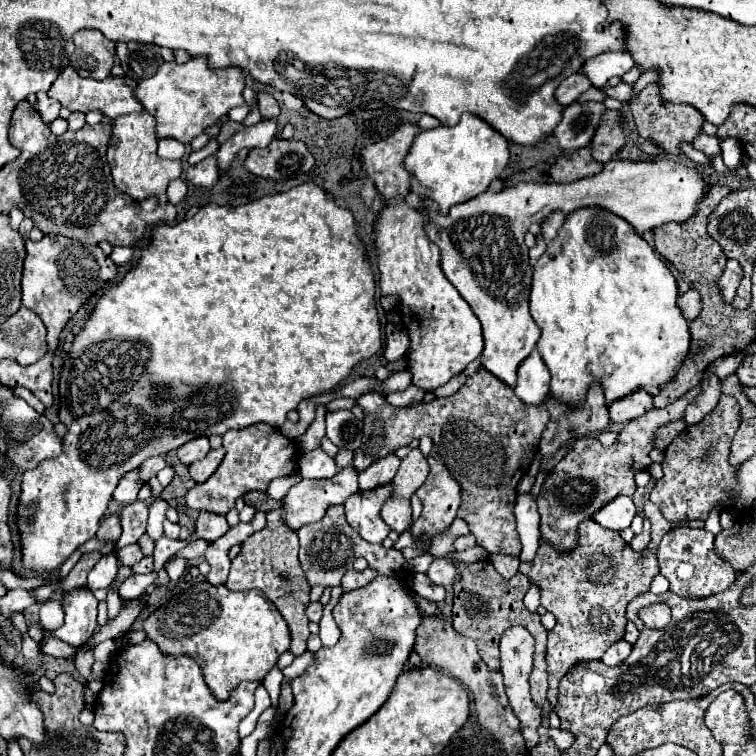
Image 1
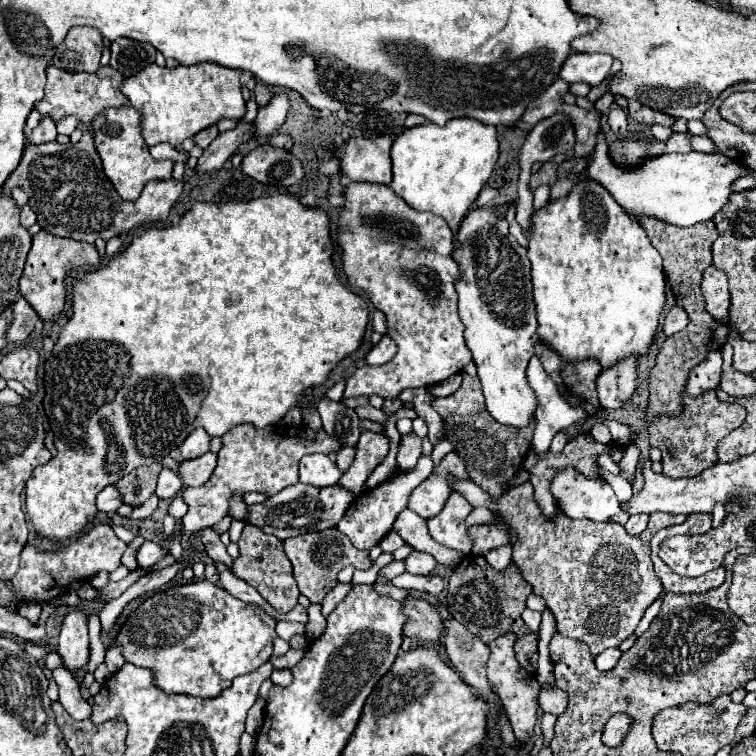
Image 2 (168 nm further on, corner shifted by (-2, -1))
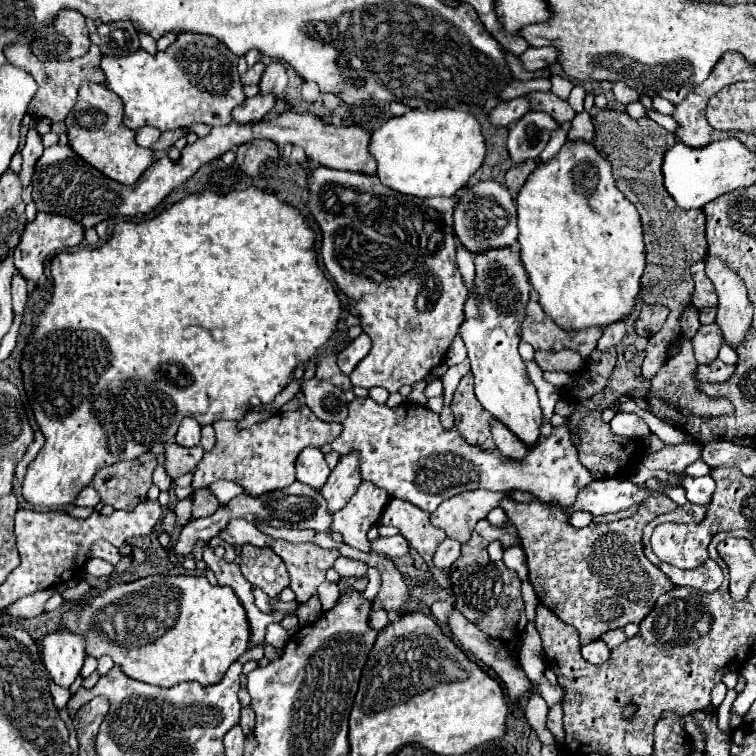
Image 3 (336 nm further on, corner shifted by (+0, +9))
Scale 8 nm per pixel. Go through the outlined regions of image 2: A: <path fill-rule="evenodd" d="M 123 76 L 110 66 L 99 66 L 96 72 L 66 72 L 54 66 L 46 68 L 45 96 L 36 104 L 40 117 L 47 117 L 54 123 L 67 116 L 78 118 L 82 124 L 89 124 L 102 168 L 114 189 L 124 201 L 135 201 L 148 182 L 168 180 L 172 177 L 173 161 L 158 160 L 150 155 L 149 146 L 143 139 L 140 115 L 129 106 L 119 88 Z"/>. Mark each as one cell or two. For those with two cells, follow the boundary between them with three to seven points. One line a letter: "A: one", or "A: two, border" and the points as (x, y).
A: two, border (127, 104), (117, 107), (106, 107), (91, 122)

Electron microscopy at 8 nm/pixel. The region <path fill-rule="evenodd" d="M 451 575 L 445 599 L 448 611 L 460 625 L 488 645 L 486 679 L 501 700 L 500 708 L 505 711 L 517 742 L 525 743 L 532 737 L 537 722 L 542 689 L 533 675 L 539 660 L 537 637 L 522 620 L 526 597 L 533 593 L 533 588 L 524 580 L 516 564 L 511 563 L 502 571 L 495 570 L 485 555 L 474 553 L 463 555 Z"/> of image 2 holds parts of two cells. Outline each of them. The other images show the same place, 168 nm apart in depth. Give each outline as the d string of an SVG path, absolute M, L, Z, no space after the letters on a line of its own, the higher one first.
M470 553L458 560L451 575L445 601L453 619L487 645L498 637L513 635L516 659L520 667L533 675L538 667L538 641L522 620L526 597L533 593L533 588L522 577L519 566L511 563L502 571L495 570L485 555Z
M504 635L488 644L489 658L486 662L486 679L501 700L500 708L505 711L517 742L525 743L532 737L533 728L537 722L536 713L539 708L539 695L542 687L538 685L534 675L520 667L514 652L514 641L513 635Z

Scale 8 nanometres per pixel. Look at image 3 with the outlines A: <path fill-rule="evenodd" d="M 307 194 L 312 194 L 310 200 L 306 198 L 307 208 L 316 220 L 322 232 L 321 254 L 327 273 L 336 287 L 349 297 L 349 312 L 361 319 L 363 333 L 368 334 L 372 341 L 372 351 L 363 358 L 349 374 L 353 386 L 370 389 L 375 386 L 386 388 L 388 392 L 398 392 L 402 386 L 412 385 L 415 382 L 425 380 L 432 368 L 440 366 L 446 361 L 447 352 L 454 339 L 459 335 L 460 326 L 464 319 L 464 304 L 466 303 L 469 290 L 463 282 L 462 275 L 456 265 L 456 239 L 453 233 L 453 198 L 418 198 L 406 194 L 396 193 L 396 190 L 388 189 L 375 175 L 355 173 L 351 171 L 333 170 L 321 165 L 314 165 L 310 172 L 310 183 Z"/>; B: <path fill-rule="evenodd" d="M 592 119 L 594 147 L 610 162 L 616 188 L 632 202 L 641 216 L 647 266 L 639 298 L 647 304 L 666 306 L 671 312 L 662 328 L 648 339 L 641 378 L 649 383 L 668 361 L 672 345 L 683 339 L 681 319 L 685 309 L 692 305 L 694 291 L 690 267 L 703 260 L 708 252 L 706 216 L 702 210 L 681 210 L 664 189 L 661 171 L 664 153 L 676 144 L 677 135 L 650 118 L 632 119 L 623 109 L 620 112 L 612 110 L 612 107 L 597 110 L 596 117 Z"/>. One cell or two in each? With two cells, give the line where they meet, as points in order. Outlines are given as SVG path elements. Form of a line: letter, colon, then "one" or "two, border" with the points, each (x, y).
A: one
B: one

